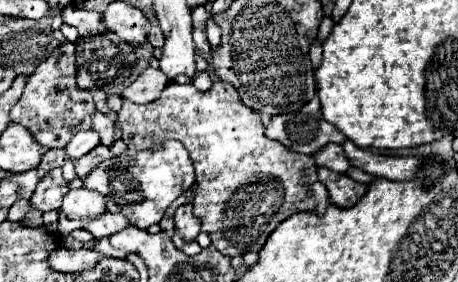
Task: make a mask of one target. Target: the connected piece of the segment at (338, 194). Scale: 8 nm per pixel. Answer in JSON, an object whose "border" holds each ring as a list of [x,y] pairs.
{"border":[[[319,168],[319,180],[323,180],[331,194],[331,202],[339,208],[355,206],[367,192],[367,184],[359,184],[351,180],[347,174],[335,174],[327,168]]]}

